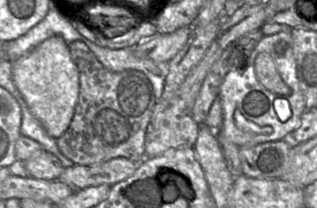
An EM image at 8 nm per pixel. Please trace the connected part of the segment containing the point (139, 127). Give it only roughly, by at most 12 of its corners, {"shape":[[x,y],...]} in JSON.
{"shape":[[82,41],[71,122],[77,165],[145,158],[156,104],[138,70],[106,69]]}

